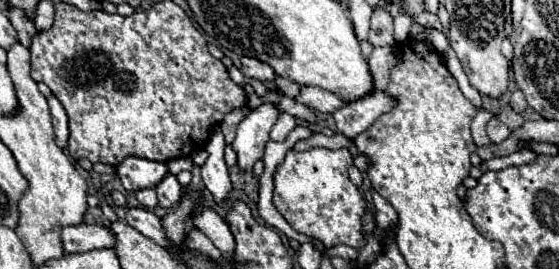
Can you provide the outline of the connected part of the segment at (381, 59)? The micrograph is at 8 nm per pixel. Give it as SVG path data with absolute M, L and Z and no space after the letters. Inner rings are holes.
M395 46L387 48L375 48L369 56L369 70L373 76L373 92L381 92L387 88L389 82L389 70L395 64Z

